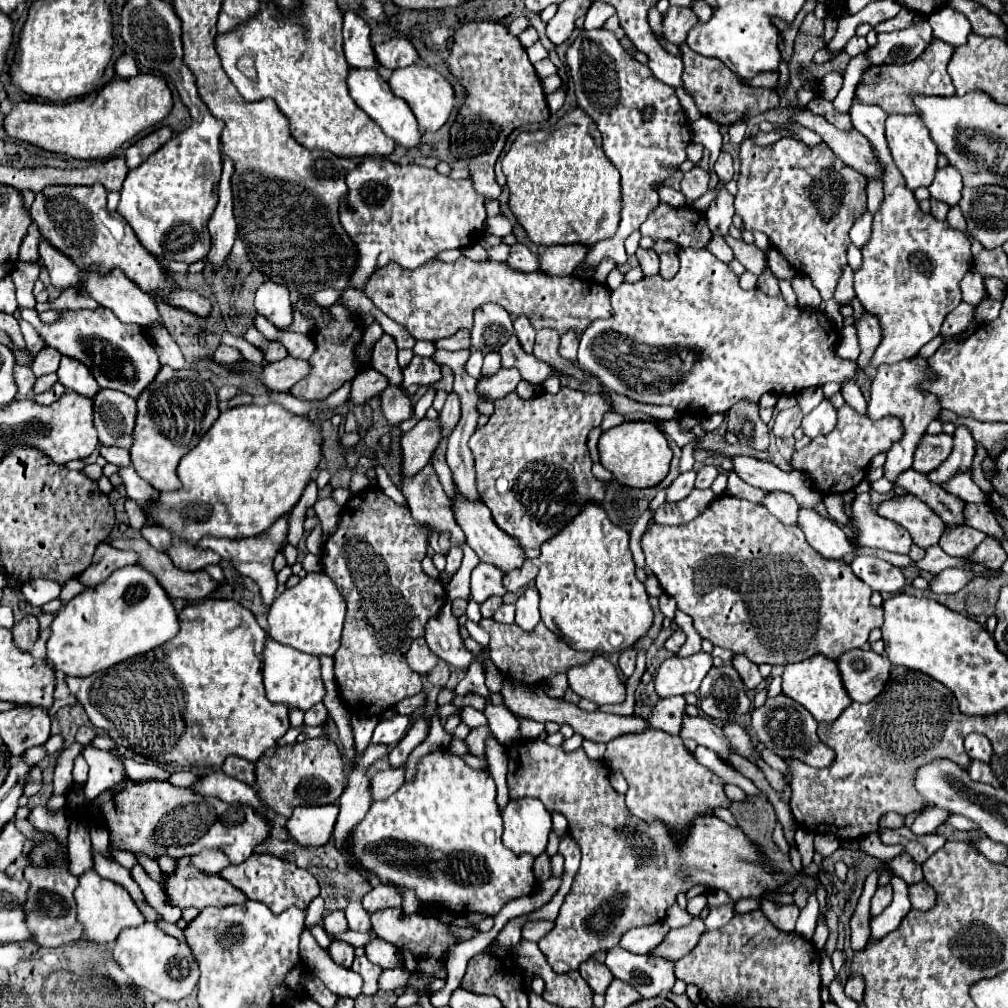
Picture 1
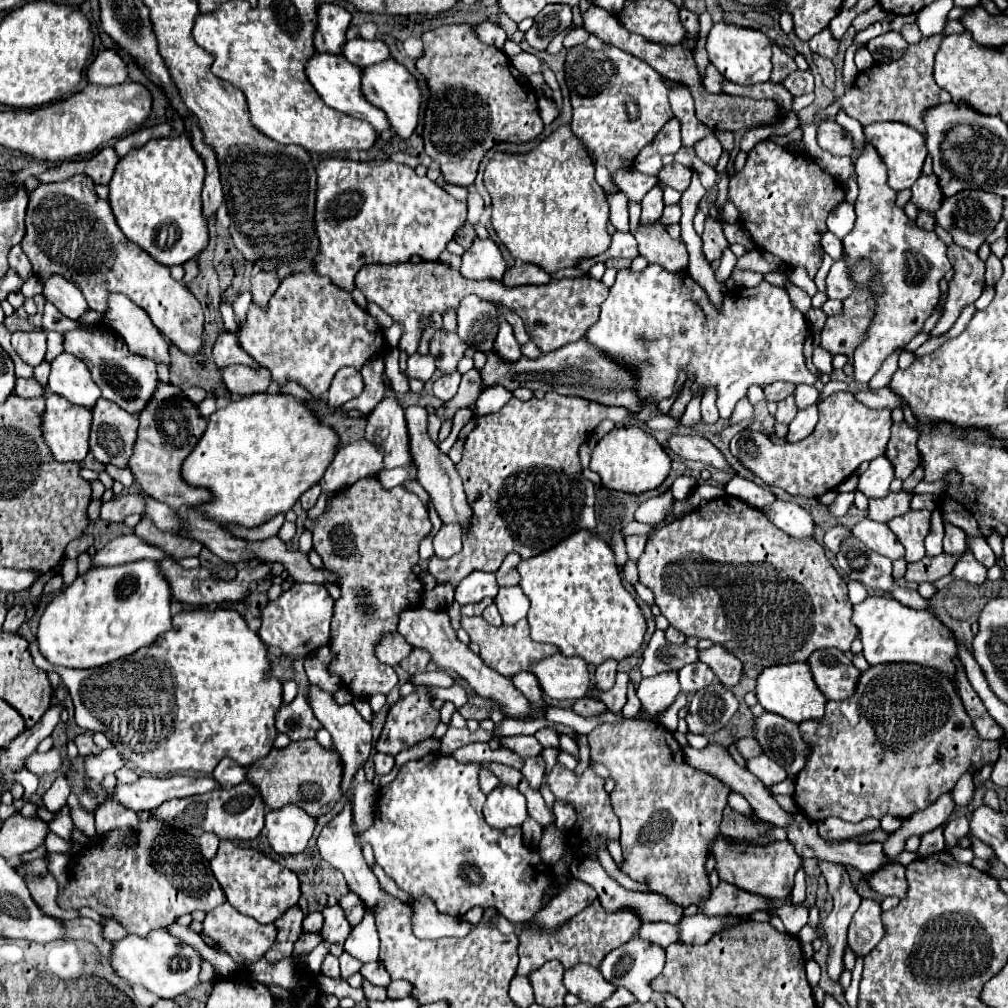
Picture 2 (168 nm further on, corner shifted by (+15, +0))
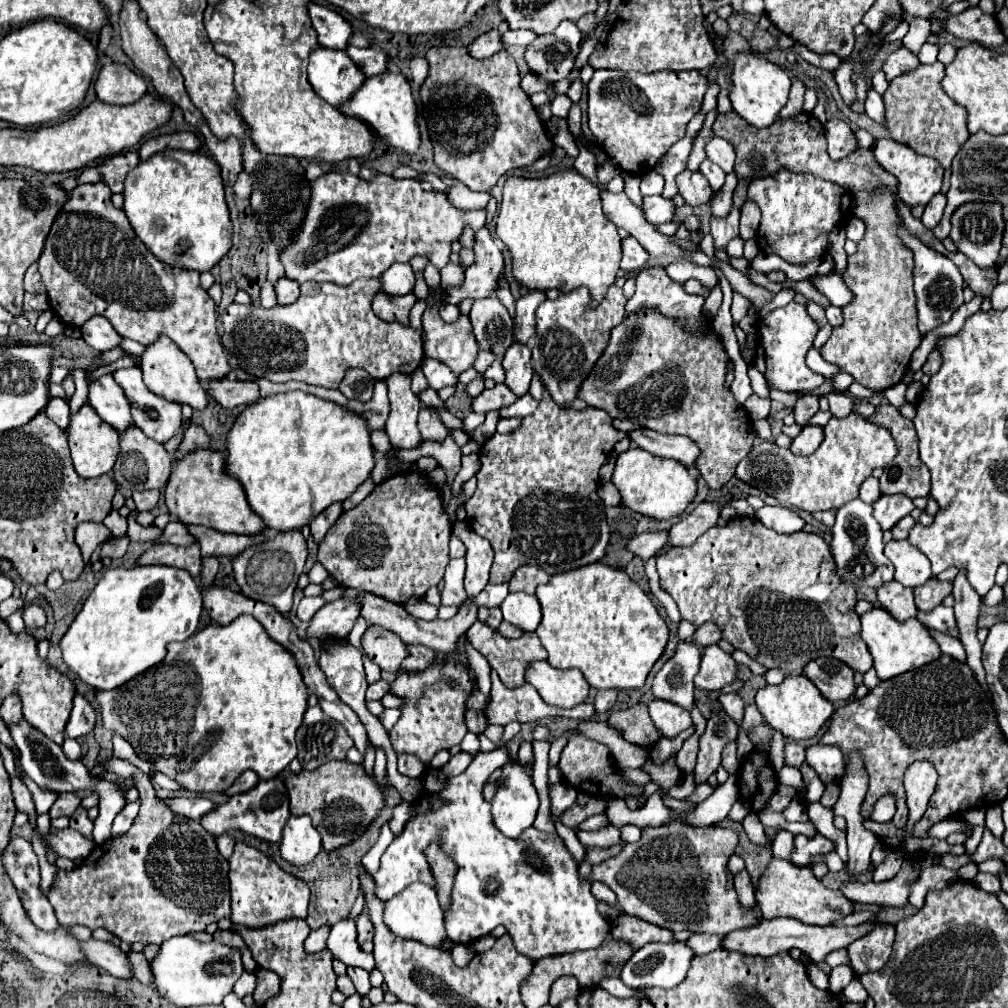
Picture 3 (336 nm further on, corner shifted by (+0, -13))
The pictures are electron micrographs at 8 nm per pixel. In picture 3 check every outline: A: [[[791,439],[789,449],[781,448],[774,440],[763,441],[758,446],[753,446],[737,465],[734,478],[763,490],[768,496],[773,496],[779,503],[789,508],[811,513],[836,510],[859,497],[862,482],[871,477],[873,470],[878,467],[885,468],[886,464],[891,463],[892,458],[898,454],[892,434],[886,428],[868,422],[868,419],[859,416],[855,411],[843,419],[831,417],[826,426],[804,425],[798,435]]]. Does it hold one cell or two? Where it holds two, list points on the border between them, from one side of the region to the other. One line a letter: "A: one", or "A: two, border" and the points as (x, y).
A: two, border (823, 426), (823, 439), (819, 446), (809, 455), (798, 455), (789, 448)

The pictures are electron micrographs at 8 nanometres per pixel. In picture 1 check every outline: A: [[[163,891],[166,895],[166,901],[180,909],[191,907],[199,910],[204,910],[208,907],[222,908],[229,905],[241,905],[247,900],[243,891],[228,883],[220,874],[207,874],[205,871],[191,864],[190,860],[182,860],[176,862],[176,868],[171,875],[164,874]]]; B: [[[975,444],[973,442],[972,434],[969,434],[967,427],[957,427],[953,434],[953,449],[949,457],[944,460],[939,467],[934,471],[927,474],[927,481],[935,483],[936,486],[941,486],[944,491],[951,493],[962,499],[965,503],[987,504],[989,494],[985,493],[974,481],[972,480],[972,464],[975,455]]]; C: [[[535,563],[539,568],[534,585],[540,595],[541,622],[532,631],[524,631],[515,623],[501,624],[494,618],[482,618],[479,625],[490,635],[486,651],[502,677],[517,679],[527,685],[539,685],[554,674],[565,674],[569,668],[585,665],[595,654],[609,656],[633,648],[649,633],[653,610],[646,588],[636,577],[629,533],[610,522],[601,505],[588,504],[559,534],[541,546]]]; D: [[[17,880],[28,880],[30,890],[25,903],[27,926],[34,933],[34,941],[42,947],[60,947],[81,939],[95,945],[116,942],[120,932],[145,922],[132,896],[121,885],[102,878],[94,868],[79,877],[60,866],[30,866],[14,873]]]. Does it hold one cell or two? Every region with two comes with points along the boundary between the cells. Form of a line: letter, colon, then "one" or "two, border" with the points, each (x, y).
A: one
B: two, border (969, 473), (955, 474), (940, 485)
C: two, border (541, 622), (571, 646), (578, 650), (588, 650), (594, 654)
D: two, border (78, 877), (73, 896), (76, 918), (83, 925), (84, 938)

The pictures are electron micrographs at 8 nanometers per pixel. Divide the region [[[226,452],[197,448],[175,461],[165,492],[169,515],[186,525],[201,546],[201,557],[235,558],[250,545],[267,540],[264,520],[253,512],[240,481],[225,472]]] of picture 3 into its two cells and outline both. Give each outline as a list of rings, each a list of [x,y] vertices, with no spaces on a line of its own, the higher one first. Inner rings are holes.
[[[197,448],[175,461],[165,492],[169,515],[184,525],[202,525],[225,534],[257,536],[268,532],[264,520],[253,512],[240,481],[225,472],[226,452]]]
[[[187,524],[186,529],[195,537],[201,546],[201,557],[215,556],[235,558],[250,545],[267,540],[268,534],[257,536],[243,536],[239,534],[225,534],[202,525]]]

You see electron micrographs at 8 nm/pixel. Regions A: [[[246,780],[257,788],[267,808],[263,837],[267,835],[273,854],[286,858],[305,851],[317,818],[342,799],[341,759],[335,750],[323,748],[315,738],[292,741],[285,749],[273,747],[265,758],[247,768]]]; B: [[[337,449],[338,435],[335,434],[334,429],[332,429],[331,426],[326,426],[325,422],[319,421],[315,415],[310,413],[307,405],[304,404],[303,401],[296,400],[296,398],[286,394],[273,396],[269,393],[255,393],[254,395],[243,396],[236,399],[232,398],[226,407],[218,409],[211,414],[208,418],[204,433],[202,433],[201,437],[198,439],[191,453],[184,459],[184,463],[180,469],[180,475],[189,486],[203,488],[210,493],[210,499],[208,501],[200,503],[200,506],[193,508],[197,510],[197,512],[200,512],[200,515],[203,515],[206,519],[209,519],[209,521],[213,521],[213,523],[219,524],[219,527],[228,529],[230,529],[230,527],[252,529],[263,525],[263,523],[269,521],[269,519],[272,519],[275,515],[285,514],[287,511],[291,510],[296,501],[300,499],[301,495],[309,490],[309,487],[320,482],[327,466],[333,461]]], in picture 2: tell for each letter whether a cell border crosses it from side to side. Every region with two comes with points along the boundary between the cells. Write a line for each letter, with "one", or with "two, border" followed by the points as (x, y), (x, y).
A: two, border (267, 810), (293, 802), (316, 818)
B: one

